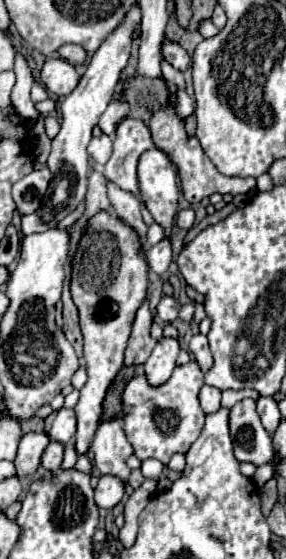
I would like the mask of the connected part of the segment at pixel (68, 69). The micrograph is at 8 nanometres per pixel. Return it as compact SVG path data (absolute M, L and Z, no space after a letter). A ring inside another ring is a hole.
M64 58L46 60L42 68L42 82L48 88L48 92L56 96L68 96L78 86L78 80L80 76L76 68Z

